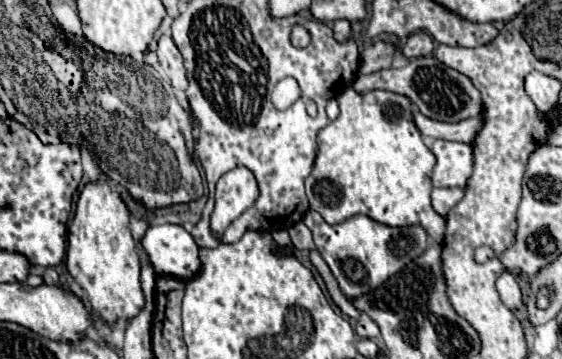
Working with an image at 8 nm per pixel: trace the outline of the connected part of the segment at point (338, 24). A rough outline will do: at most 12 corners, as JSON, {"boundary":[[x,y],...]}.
{"boundary":[[348,20],[334,22],[334,34],[338,42],[350,38],[350,22]]}

